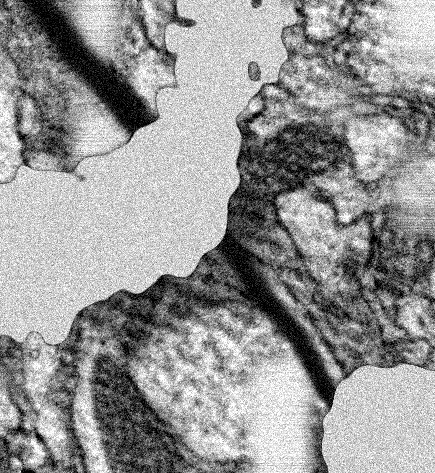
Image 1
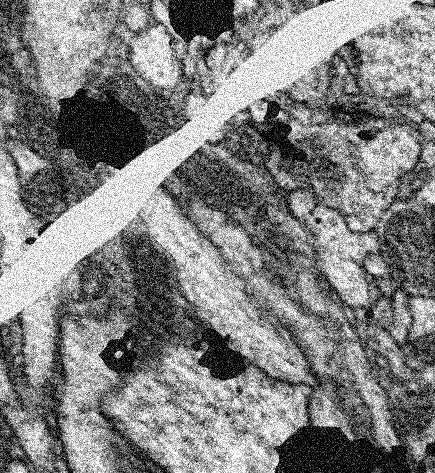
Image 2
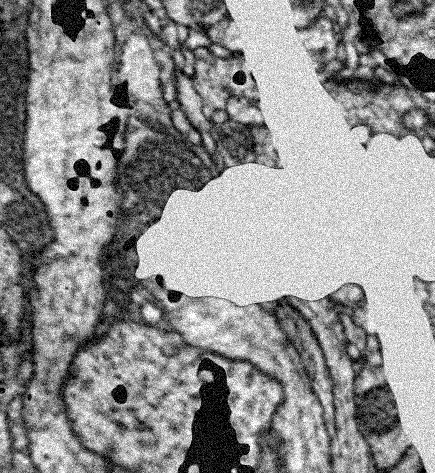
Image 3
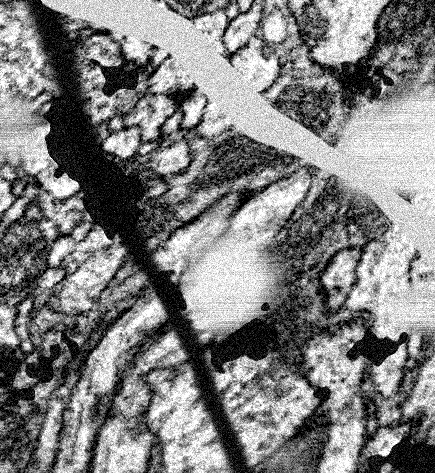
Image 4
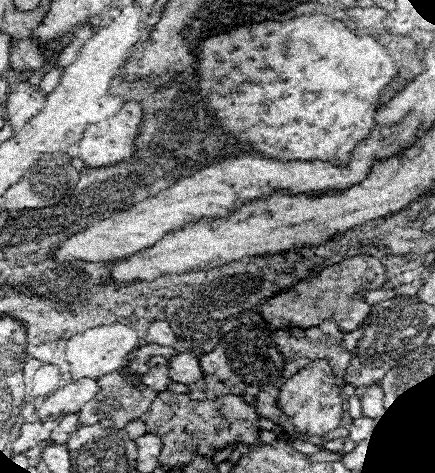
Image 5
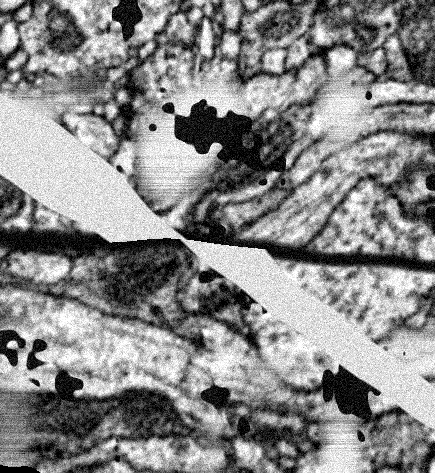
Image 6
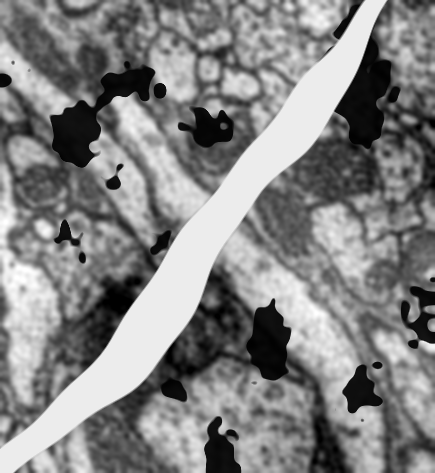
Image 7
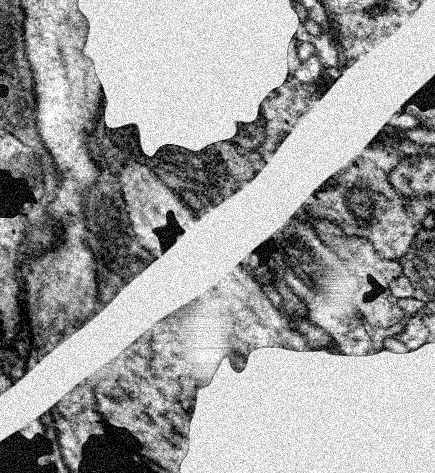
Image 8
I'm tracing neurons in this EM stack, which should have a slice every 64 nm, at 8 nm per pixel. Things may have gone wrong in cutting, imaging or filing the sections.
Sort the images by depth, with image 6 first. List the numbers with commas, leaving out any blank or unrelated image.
6, 3, 8, 2, 4, 5, 1, 7

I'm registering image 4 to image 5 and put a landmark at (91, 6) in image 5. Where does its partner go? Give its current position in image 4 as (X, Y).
(425, 380)

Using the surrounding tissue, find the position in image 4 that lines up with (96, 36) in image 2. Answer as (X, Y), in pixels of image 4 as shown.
(314, 51)

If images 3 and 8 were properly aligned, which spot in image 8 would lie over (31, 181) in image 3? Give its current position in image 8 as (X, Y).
(37, 133)

